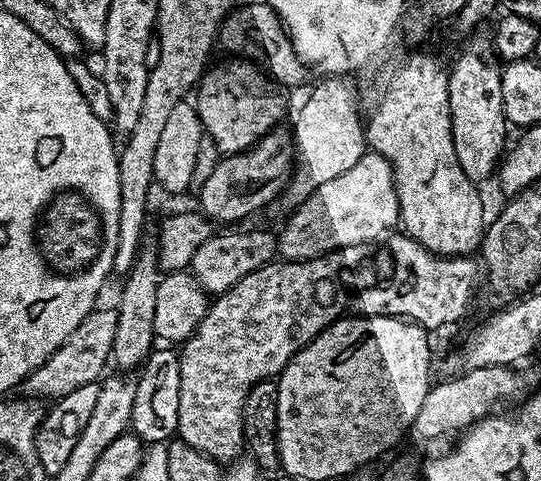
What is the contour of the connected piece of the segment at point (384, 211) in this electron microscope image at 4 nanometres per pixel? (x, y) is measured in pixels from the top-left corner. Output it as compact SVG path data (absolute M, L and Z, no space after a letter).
M367 151L355 167L323 183L323 187L316 189L292 213L293 218L282 227L277 237L277 253L282 258L306 261L312 257L333 255L336 249L337 252L344 251L352 245L368 246L368 241L381 236L384 238L398 224L401 216L393 168L383 155Z

